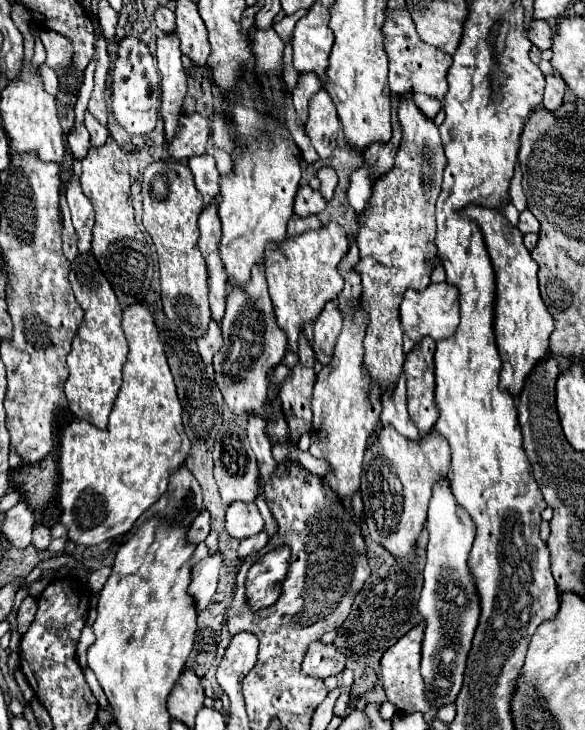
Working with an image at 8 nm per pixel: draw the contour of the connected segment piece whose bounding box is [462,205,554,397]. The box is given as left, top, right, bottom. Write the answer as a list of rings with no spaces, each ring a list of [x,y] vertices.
[[[468,205],[462,209],[466,219],[472,219],[480,225],[494,273],[496,273],[496,307],[494,307],[494,331],[496,343],[502,357],[502,371],[500,371],[500,389],[512,393],[514,397],[520,395],[524,387],[524,379],[530,375],[534,365],[544,361],[550,355],[548,337],[554,329],[554,319],[548,313],[540,291],[538,291],[538,265],[530,257],[530,251],[522,243],[522,233],[512,227],[506,217],[496,209],[484,209],[478,205]]]

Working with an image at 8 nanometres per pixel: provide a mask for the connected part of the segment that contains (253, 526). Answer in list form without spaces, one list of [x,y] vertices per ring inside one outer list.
[[[234,501],[226,509],[226,531],[234,539],[246,539],[264,529],[262,515],[256,507],[256,503],[244,503],[244,501]]]

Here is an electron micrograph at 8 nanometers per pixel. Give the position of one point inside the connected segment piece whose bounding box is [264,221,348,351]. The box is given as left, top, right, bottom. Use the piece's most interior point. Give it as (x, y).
(303, 276)

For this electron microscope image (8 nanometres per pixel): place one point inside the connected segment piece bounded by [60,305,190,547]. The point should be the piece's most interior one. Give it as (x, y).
(127, 465)

